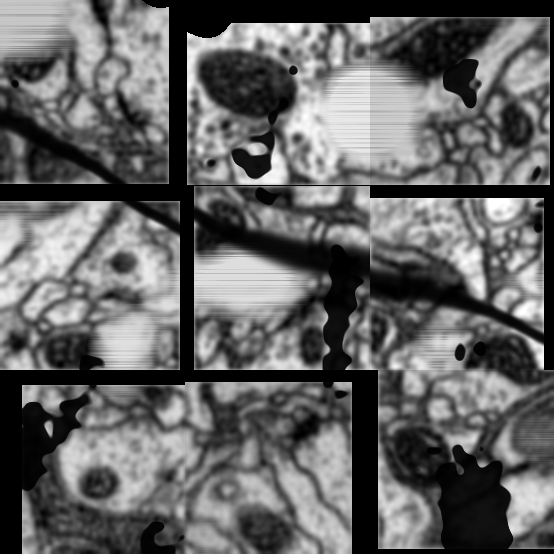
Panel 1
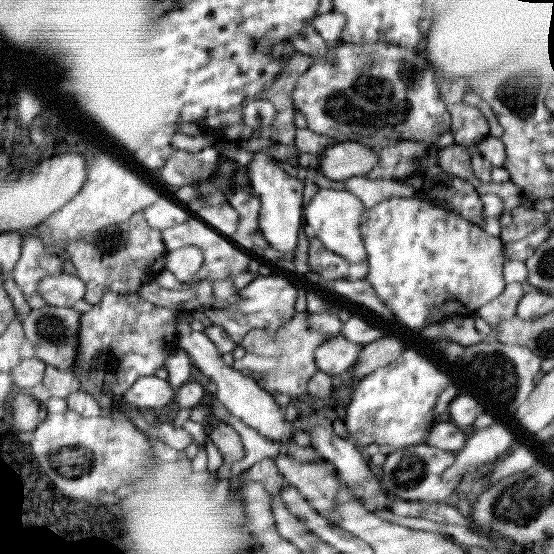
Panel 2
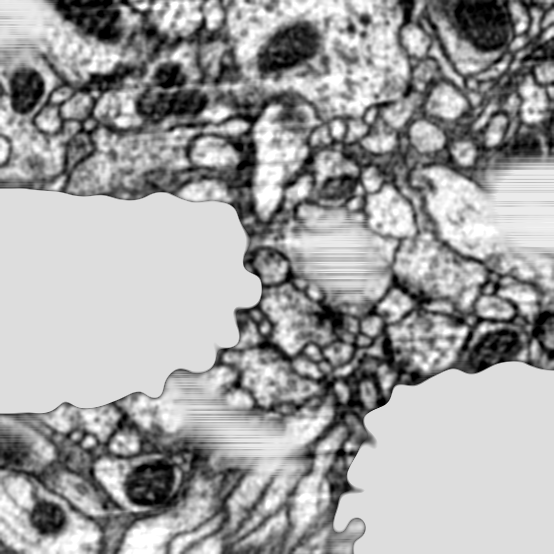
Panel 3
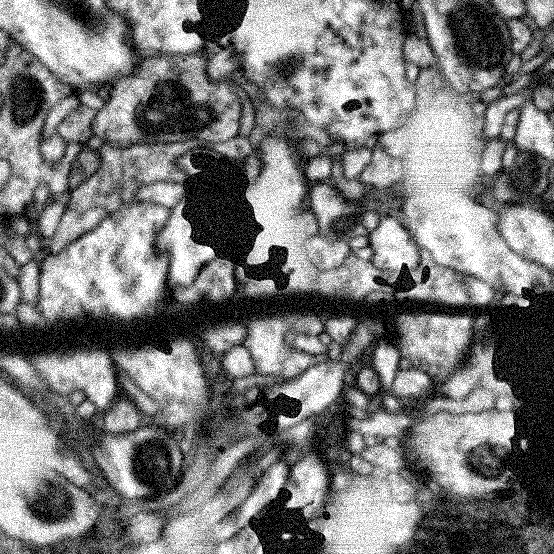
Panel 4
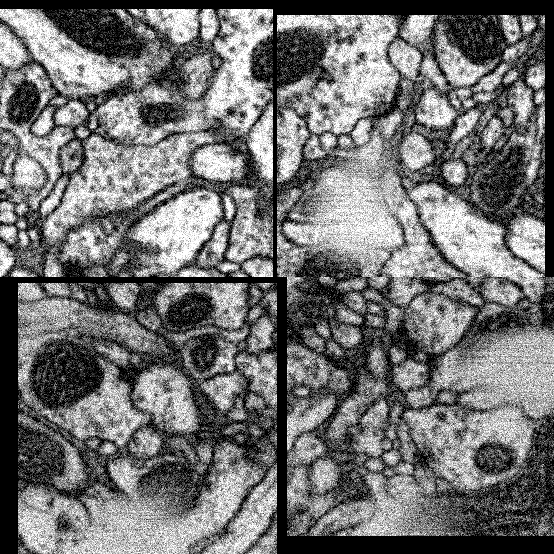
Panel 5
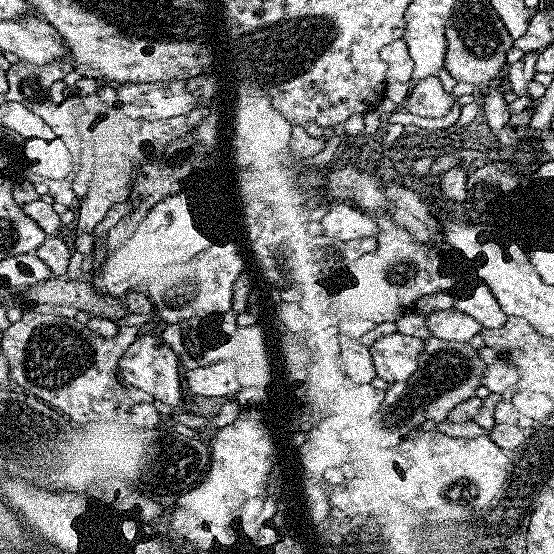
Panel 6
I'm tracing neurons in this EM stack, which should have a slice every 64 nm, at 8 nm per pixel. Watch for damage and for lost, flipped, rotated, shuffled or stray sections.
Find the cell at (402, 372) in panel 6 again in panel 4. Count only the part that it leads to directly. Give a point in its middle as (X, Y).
(434, 329)

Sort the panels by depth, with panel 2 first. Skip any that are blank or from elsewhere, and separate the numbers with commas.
2, 4, 3, 5, 1, 6

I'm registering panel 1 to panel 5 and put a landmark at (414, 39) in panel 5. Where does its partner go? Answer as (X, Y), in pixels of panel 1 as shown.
(100, 55)

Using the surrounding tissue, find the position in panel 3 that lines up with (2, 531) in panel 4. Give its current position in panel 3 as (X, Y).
(2, 548)

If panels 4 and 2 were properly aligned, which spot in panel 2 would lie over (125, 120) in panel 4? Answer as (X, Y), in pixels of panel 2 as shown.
(419, 116)

